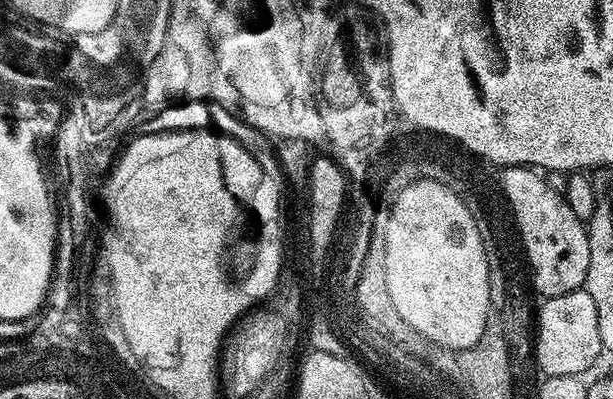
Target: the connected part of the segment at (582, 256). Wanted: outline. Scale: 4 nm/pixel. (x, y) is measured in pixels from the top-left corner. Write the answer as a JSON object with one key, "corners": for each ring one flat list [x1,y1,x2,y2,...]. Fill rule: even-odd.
{"corners":[[507,166,500,175,508,184,510,202,515,202,518,210,518,223,526,233,526,247,534,250,534,270,538,274,538,286,545,291,544,298,564,296,564,292,583,289,590,263,587,223,573,214,565,197,559,191,557,194,537,169]]}

